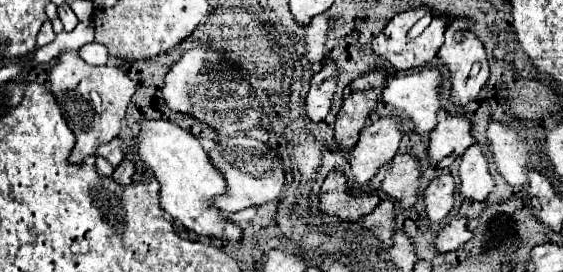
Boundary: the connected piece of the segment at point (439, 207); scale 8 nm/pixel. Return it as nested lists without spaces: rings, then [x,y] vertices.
[[[451,174],[435,178],[425,190],[427,216],[431,222],[441,222],[455,206],[455,180]]]

